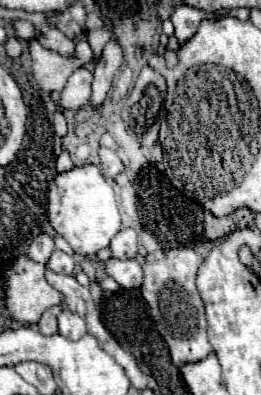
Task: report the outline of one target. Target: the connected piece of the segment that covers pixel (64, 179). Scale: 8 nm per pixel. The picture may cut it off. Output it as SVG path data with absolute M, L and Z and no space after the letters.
M95 164L75 166L55 176L55 180L49 183L47 218L55 232L61 234L79 256L93 256L97 254L97 250L107 248L117 230L121 230L113 186Z

